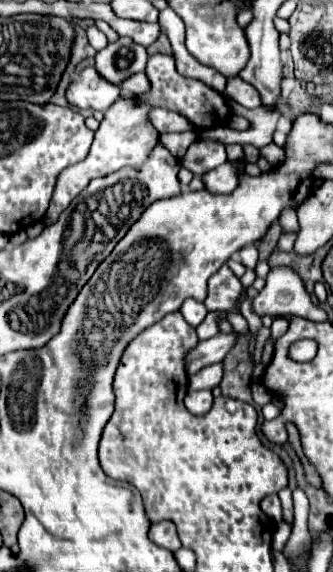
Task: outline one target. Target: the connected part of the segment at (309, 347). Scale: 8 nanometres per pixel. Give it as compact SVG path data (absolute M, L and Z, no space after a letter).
M311 339L297 340L291 345L291 358L295 362L305 362L311 360L317 354L317 342Z

